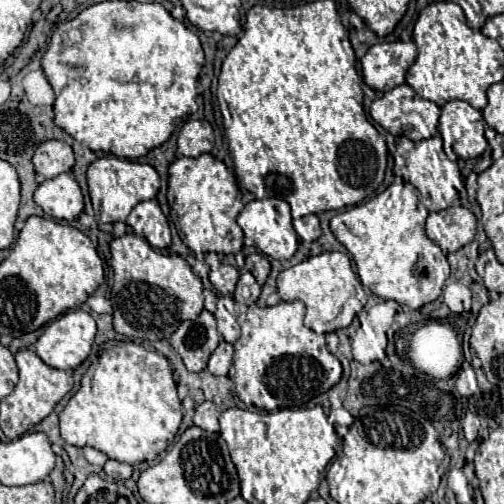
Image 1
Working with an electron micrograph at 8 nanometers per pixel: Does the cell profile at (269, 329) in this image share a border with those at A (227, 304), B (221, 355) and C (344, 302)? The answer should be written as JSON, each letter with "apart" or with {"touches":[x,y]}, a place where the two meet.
{"A":{"touches":[239,326]},"B":{"touches":[233,353]},"C":{"touches":[304,316]}}

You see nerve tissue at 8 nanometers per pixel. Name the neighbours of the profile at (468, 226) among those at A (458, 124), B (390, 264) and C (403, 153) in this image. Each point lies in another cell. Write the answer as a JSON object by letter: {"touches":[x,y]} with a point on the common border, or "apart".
{"A":"apart","B":{"touches":[430,238]},"C":{"touches":[442,209]}}

